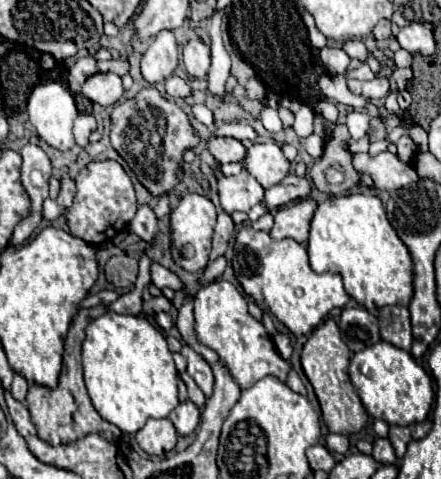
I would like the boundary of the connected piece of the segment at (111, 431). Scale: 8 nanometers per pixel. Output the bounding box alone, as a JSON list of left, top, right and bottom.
[26,307,122,445]

